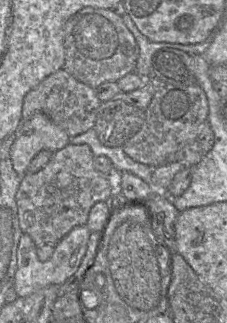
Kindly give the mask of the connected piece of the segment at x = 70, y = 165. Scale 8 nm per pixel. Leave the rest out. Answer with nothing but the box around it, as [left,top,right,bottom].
[16,144,113,247]

